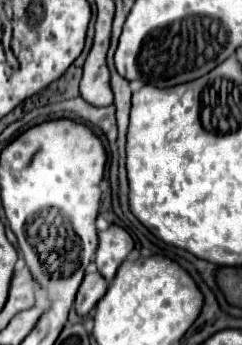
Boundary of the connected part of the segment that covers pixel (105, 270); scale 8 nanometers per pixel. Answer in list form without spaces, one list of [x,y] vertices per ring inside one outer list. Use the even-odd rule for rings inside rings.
[[[110,225],[106,231],[100,231],[98,237],[100,237],[100,245],[96,251],[96,265],[98,265],[98,271],[108,281],[112,281],[120,263],[132,251],[134,241],[128,235],[128,231],[122,229],[120,225]]]

